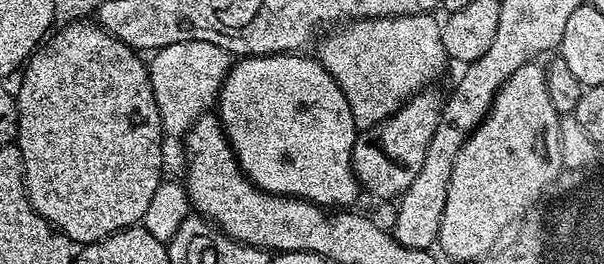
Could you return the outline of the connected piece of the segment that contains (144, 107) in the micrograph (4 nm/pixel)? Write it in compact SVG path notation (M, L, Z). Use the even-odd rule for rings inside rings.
M79 18L74 23L61 25L59 32L55 31L26 61L21 73L22 85L16 88L16 147L22 155L26 195L48 223L78 246L135 227L144 210L148 210L156 186L164 179L164 133L152 94L149 67L135 49L108 34L98 23L85 24L84 21Z

